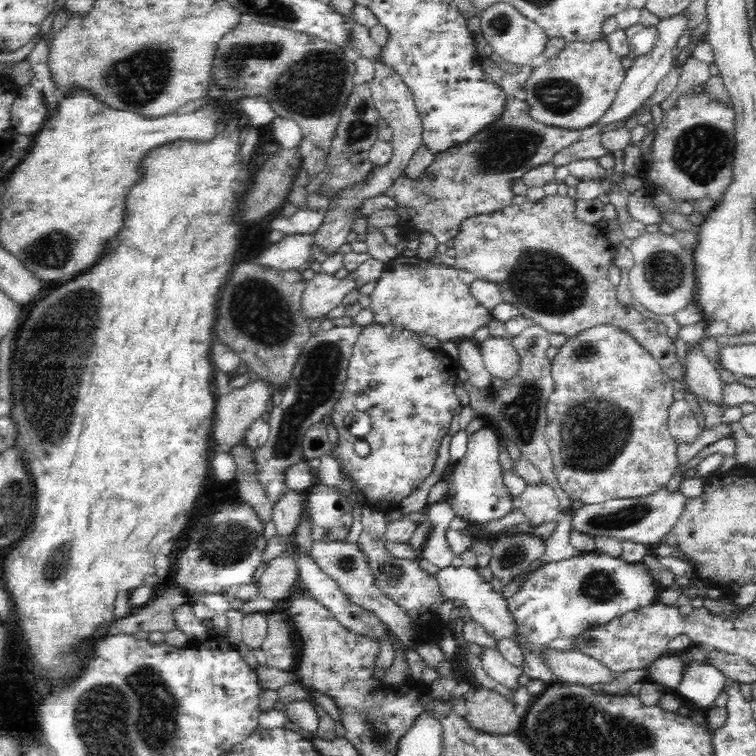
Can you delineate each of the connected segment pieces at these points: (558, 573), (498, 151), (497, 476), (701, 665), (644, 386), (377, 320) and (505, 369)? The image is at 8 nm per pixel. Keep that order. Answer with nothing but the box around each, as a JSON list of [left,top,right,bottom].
[[506,552,656,686],[383,97,579,244],[442,427,517,524],[675,662,727,710],[543,326,678,505],[371,254,493,347],[476,336,519,379]]

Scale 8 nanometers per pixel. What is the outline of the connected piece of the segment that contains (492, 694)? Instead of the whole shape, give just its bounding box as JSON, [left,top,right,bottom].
[461,686,522,734]

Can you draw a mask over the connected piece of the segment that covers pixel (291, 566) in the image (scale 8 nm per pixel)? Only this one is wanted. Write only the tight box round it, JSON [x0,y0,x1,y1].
[257,552,298,600]

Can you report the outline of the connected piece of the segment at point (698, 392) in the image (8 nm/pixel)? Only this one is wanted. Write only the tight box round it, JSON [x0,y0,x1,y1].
[686,347,724,410]

